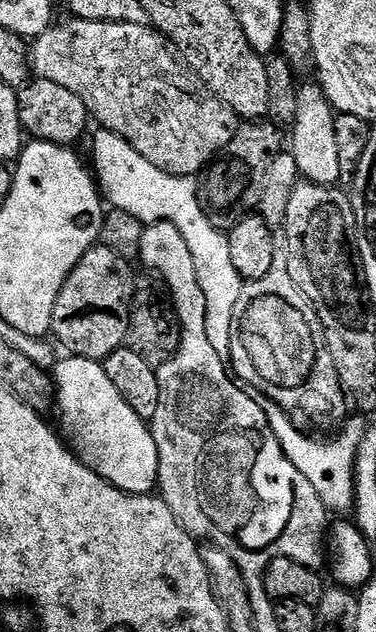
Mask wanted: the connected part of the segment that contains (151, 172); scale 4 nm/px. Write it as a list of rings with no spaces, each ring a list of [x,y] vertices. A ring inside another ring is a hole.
[[[96,129],[91,142],[91,154],[95,157],[93,173],[97,185],[106,201],[114,209],[129,212],[144,224],[171,222],[185,236],[189,252],[193,252],[193,264],[197,267],[197,280],[201,280],[201,292],[205,292],[209,344],[220,348],[232,345],[237,326],[237,307],[241,300],[243,278],[233,268],[233,256],[229,256],[229,237],[205,216],[199,203],[199,187],[194,177],[182,178],[169,172],[161,172],[157,164],[149,164],[129,140],[113,132]]]

